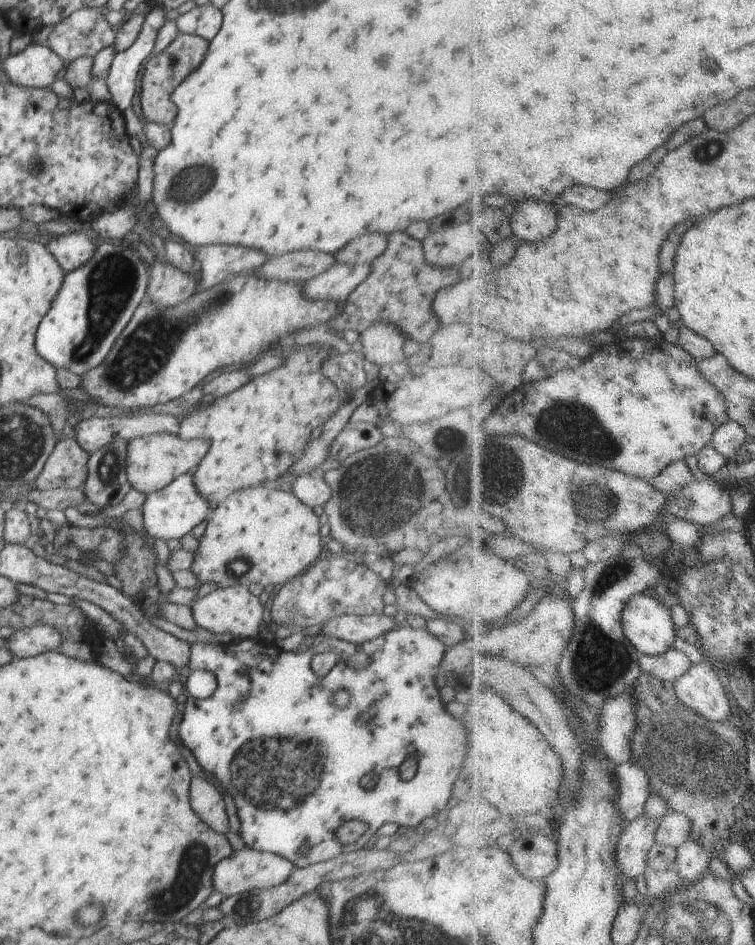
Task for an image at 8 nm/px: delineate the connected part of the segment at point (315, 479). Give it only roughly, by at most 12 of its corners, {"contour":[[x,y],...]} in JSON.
{"contour":[[325,467],[302,473],[292,484],[296,498],[310,508],[335,498]]}

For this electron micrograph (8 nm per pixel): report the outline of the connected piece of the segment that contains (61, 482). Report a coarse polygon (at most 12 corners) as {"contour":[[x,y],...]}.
{"contour":[[58,439],[40,473],[42,491],[82,489],[89,456]]}

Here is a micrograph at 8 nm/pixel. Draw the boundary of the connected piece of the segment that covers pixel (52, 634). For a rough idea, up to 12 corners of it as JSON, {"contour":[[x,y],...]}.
{"contour":[[29,625],[2,642],[16,659],[58,651],[62,634]]}

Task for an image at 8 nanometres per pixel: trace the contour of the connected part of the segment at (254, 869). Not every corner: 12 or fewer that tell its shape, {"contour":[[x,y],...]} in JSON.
{"contour":[[245,847],[216,865],[224,897],[284,884],[295,868],[279,854]]}

